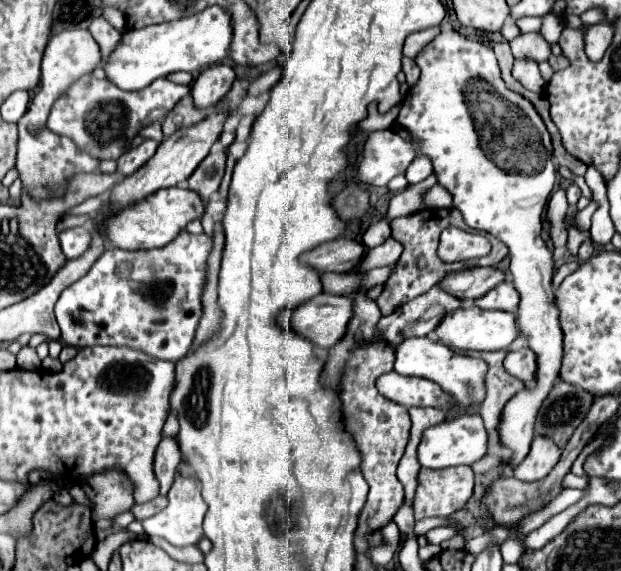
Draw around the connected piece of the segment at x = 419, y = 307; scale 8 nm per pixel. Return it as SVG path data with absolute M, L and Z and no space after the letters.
M436 284L426 294L402 304L378 322L380 334L390 344L400 344L412 336L428 336L446 314L462 308L464 302Z

